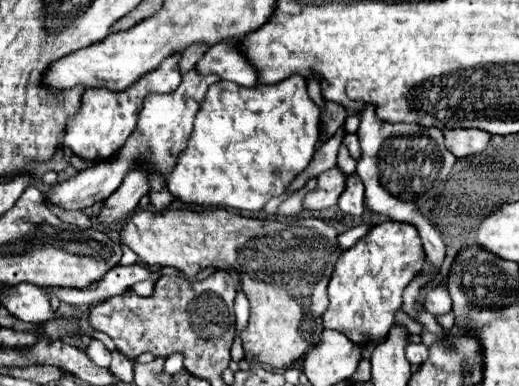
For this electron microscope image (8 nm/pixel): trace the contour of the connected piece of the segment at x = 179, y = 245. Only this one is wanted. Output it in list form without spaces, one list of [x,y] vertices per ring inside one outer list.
[[[166,209],[166,211],[160,211],[160,213],[154,213],[154,211],[136,211],[132,213],[130,219],[126,219],[120,227],[120,241],[122,245],[130,247],[138,257],[140,257],[140,263],[148,265],[148,267],[174,267],[182,273],[186,273],[188,277],[194,277],[200,269],[208,267],[208,265],[214,265],[214,267],[222,267],[222,269],[234,269],[240,277],[246,275],[246,297],[250,301],[250,319],[248,319],[248,325],[246,329],[240,333],[240,339],[242,339],[242,345],[244,345],[244,359],[250,361],[250,363],[264,363],[264,365],[270,365],[270,367],[278,367],[278,369],[284,369],[284,367],[290,367],[294,361],[298,361],[310,345],[318,343],[320,341],[320,333],[324,331],[322,327],[322,321],[320,321],[320,315],[324,313],[326,305],[328,305],[328,297],[326,297],[326,289],[328,289],[328,281],[330,281],[330,273],[334,269],[334,263],[336,259],[340,257],[340,249],[338,249],[338,241],[336,241],[338,233],[332,225],[328,225],[326,221],[320,221],[320,219],[312,219],[312,229],[300,225],[300,221],[294,221],[294,223],[286,223],[286,221],[262,221],[262,219],[246,219],[246,217],[240,217],[236,213],[230,213],[226,209],[210,209],[210,211],[190,211],[190,209]]]

